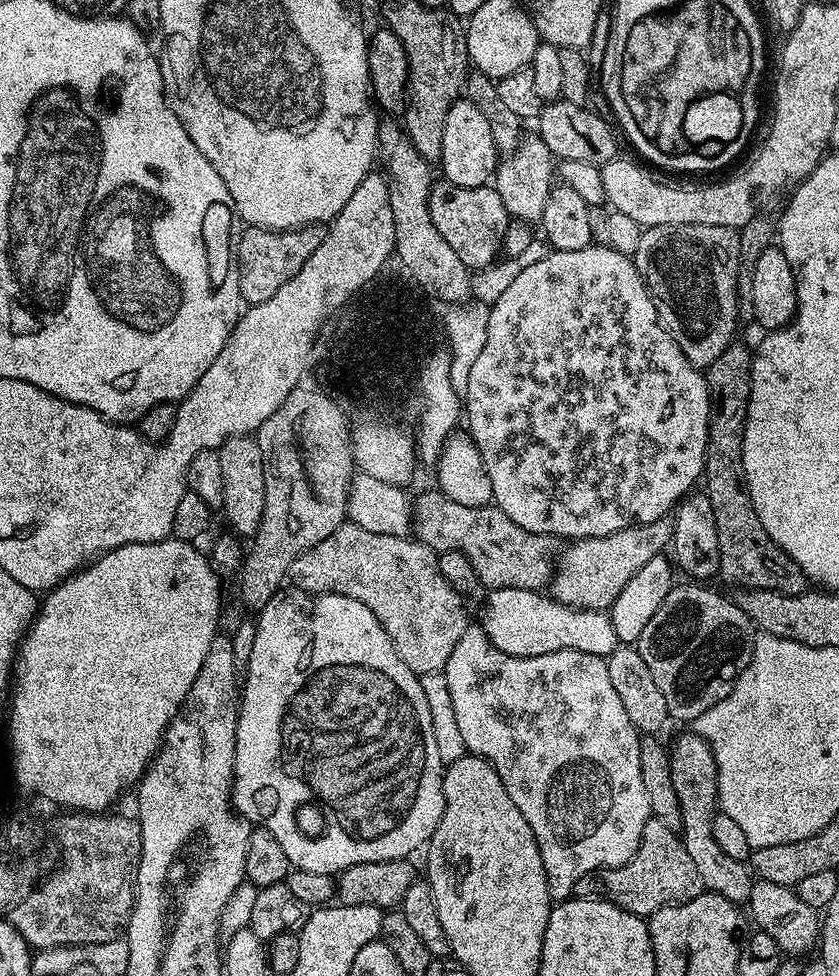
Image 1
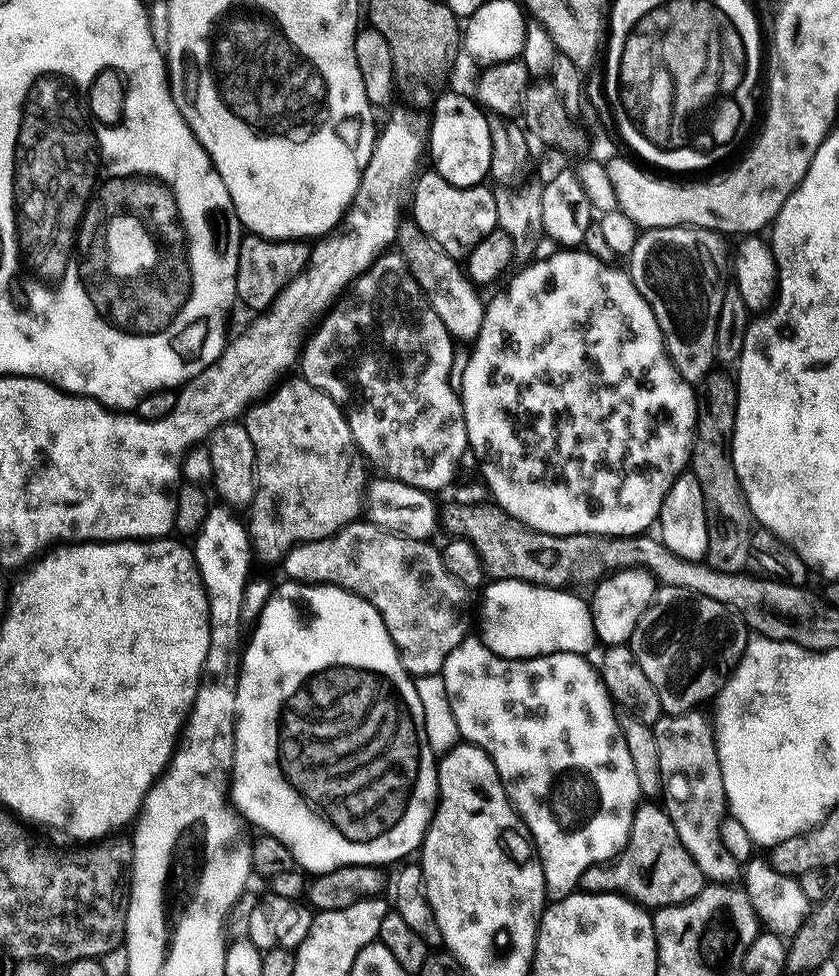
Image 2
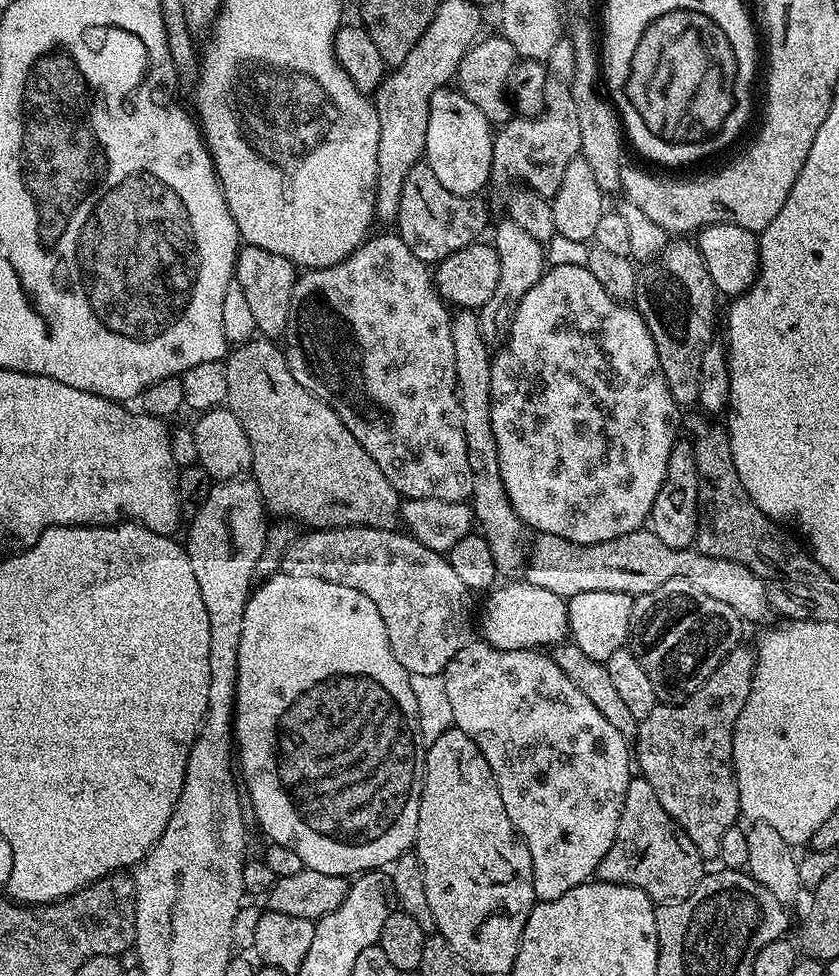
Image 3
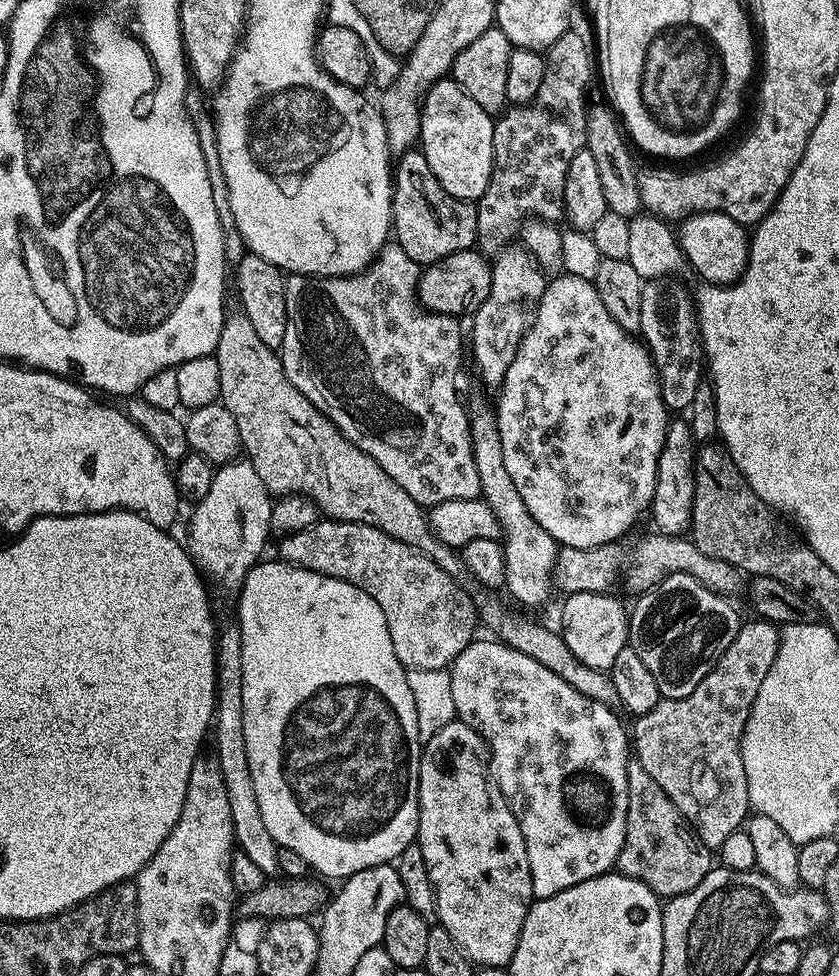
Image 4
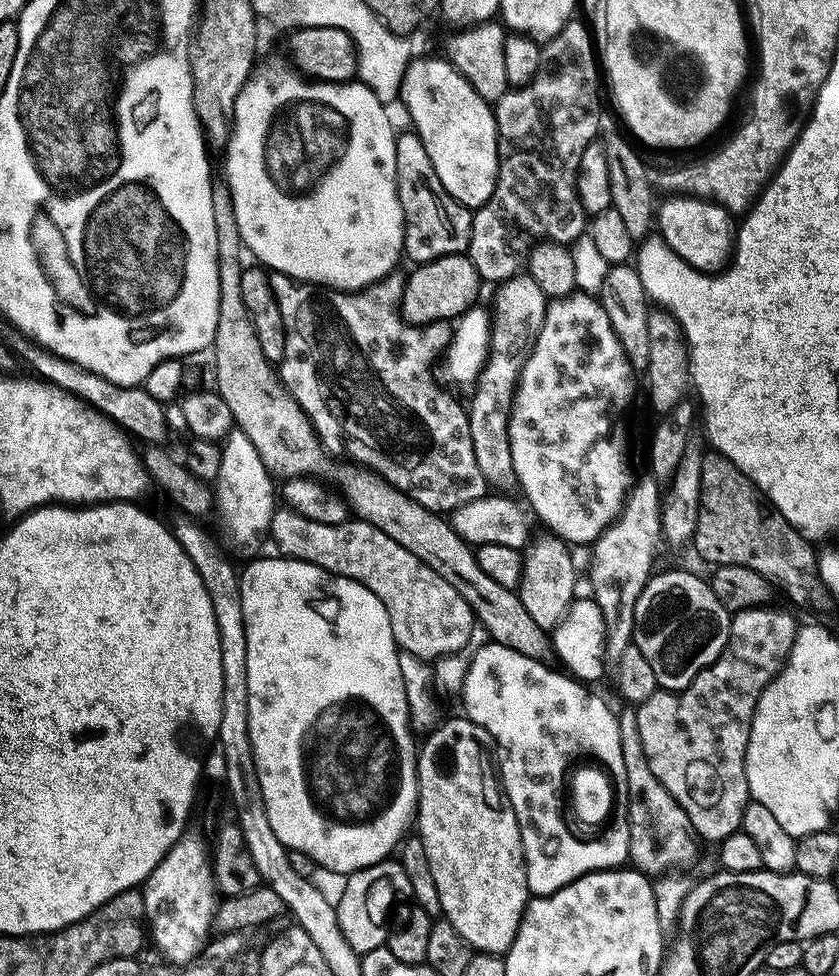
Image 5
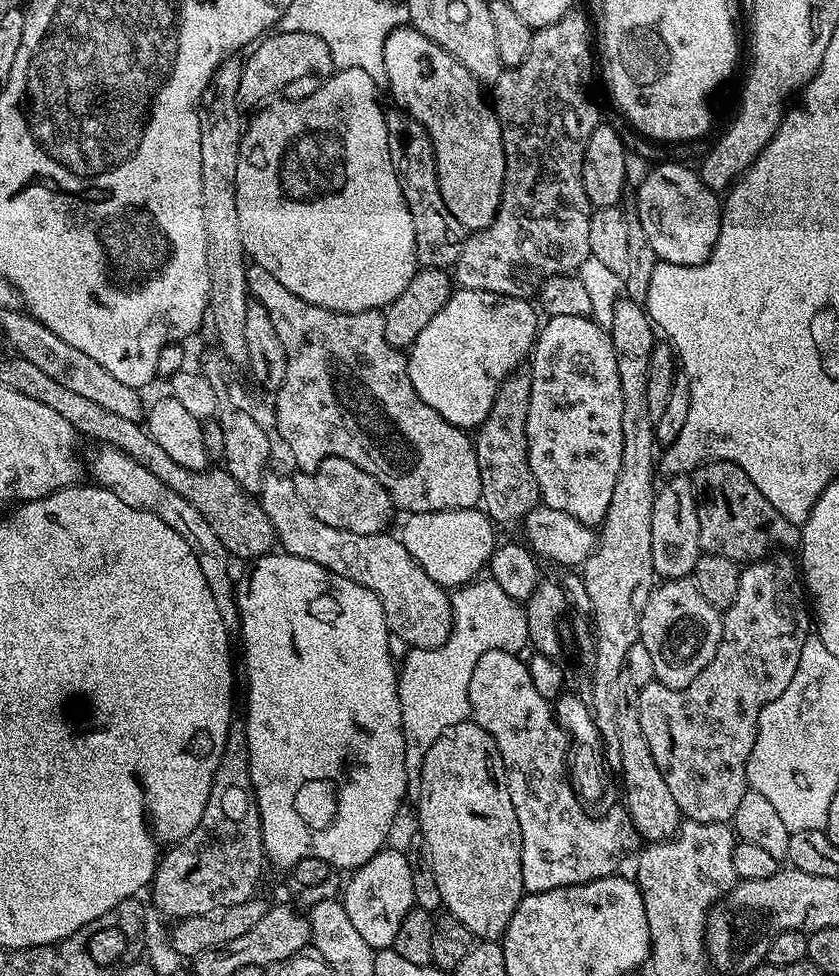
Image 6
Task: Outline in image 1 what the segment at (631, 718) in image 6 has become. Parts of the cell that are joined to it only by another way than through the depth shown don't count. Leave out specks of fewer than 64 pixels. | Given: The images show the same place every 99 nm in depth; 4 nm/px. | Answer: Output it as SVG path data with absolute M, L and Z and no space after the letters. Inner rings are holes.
M650 818L642 830L636 853L620 868L606 868L578 878L572 896L582 900L608 900L630 914L649 918L667 904L687 904L701 891L698 866L694 866L694 858L686 854L683 839L662 822Z

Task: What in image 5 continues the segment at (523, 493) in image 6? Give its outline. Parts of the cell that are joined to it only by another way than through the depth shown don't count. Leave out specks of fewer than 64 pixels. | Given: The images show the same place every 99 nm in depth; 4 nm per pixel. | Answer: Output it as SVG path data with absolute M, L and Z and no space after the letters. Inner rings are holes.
M527 274L512 276L503 281L496 292L496 312L494 308L494 321L492 325L492 342L488 352L488 360L484 363L484 369L480 377L475 381L476 393L472 396L472 405L467 405L468 425L470 426L470 438L474 442L474 458L478 458L478 470L482 474L485 485L489 489L500 494L511 493L511 488L517 487L516 471L514 470L514 458L510 454L510 414L512 403L516 397L516 388L520 384L520 375L526 366L528 356L532 353L532 345L536 343L538 334L542 330L544 315L548 309L549 301L538 290L538 282Z

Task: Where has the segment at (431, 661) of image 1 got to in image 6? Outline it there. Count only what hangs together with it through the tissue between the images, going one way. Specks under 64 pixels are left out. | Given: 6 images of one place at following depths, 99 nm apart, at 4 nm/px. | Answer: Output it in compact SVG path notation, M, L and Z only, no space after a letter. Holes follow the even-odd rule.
M269 471L260 483L258 499L270 526L274 528L276 542L285 553L294 558L306 558L334 574L353 580L368 588L378 598L379 608L384 611L388 631L398 634L408 643L409 649L437 648L452 633L452 601L449 593L435 584L410 558L406 546L395 535L354 534L326 526L318 522L296 489L293 477L279 476Z

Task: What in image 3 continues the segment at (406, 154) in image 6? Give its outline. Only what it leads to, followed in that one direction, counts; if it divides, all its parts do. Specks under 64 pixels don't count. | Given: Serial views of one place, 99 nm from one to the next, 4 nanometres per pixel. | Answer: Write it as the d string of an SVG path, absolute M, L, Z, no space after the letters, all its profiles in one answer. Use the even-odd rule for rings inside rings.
M427 162L414 165L410 174L406 174L394 227L402 242L410 246L410 254L414 254L414 258L429 266L436 266L448 255L476 242L481 235L479 232L487 224L488 208L480 198L459 196L446 190L446 186L442 186L442 182L434 178L434 170L430 170Z

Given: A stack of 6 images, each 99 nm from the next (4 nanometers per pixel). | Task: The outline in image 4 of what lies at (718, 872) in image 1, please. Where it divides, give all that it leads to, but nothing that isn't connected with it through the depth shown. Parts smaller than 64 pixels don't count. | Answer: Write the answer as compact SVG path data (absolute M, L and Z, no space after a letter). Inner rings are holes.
M752 618L749 624L748 621L741 623L734 642L726 646L722 658L718 658L710 674L706 674L706 678L702 678L702 682L694 686L694 694L673 700L660 699L654 710L635 717L636 725L630 728L635 759L640 760L650 773L650 778L654 778L654 782L658 782L662 790L666 790L670 802L678 806L685 821L707 848L720 849L722 842L726 842L730 834L745 827L750 815L746 766L742 766L740 739L746 730L754 698L758 698L762 681L766 674L770 674L770 666L774 666L779 646L780 628L777 625L759 618Z

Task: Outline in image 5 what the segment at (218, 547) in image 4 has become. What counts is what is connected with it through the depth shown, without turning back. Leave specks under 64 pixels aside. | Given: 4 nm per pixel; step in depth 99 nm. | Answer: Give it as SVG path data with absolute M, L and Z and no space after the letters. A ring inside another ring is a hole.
M232 430L224 436L222 447L222 466L218 470L218 478L214 481L214 504L220 508L220 516L232 535L236 544L244 548L252 548L260 540L262 534L268 532L272 521L272 513L278 506L278 492L272 489L273 473L269 472L258 450L254 450L254 442L246 438L239 430Z

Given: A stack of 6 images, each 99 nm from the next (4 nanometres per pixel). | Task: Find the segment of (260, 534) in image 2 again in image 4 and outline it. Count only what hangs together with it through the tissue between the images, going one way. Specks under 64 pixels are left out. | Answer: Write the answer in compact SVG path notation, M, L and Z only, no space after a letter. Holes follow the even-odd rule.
M243 310L229 311L224 318L222 334L218 334L218 346L214 357L218 364L220 379L219 403L234 416L238 424L238 434L243 455L258 470L258 478L268 487L269 493L276 496L289 496L298 492L309 496L321 511L333 520L345 520L351 524L374 526L390 538L410 546L416 552L429 556L433 562L453 578L465 575L464 557L449 544L443 544L432 531L430 516L427 511L368 452L364 452L357 444L351 444L339 429L327 420L320 411L307 400L303 394L286 378L284 364L279 355L258 338L254 326L250 326L250 318L246 318Z

